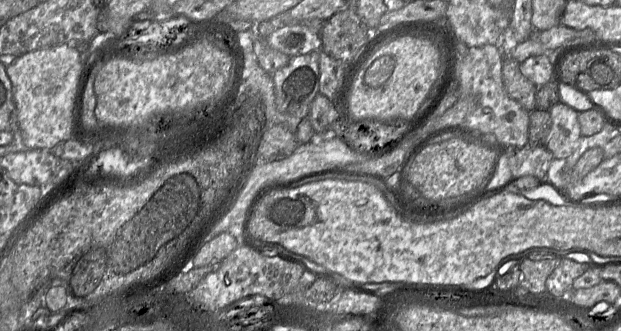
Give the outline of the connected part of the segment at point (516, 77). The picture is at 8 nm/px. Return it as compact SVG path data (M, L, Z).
M505 57L502 78L504 88L511 98L528 112L536 109L537 87L521 73L520 63L511 57Z

